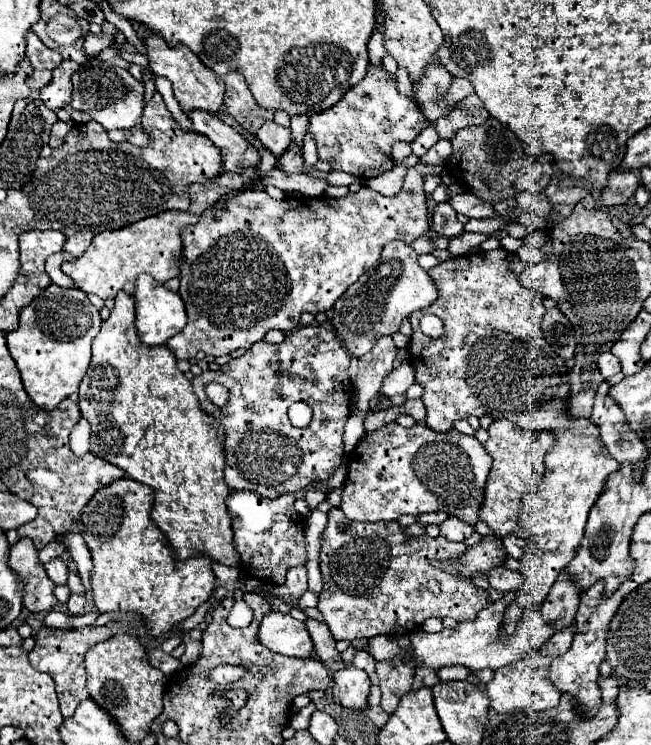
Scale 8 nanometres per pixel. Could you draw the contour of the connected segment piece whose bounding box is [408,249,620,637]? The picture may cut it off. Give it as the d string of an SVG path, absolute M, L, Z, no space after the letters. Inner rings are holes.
M496 249L496 251L478 251L468 253L462 257L452 257L428 273L434 279L440 297L430 307L410 315L412 323L412 337L408 345L408 361L414 367L416 381L424 387L422 403L426 405L428 419L426 425L434 431L448 431L456 419L466 419L470 415L482 417L490 415L494 419L510 419L522 429L544 431L552 429L556 437L556 447L546 457L546 475L538 485L538 491L524 495L524 507L520 511L520 523L528 531L528 541L524 549L524 557L520 559L520 573L524 575L524 583L514 591L514 601L508 605L502 623L502 635L508 637L516 631L518 621L526 607L538 609L546 599L550 587L554 585L556 577L574 557L574 549L580 545L584 537L584 527L588 519L588 511L598 499L606 477L612 471L620 469L620 463L612 459L606 451L606 445L600 439L599 428L590 419L574 419L566 415L566 399L570 399L570 381L568 381L568 367L560 355L554 355L554 349L546 345L542 335L540 323L544 315L544 297L536 291L530 291L520 285L518 277L528 265L510 251ZM424 313L438 315L444 321L444 335L438 339L430 339L420 331L420 317Z

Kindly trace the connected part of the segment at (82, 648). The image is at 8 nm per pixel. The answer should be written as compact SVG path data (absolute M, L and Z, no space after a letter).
M44 625L38 631L36 647L28 657L36 671L48 673L54 679L58 701L60 701L60 711L62 711L64 719L74 715L74 711L82 699L90 697L86 691L86 669L84 669L86 651L92 645L106 641L110 637L112 637L112 631L106 625L104 627L84 627L84 629L52 629L52 627Z

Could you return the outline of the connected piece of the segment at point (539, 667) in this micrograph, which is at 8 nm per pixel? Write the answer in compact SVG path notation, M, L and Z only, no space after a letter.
M532 651L526 659L520 659L508 667L500 667L494 671L494 679L486 687L486 693L490 697L490 707L496 713L510 713L516 709L534 709L534 711L544 711L550 707L556 707L560 701L558 689L552 685L548 671L550 671L552 657L544 655L542 651Z

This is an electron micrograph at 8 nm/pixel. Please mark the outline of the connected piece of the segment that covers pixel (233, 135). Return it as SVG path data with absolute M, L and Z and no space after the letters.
M192 111L190 121L192 131L206 135L220 149L226 171L238 173L242 167L254 167L260 163L258 151L214 113Z

